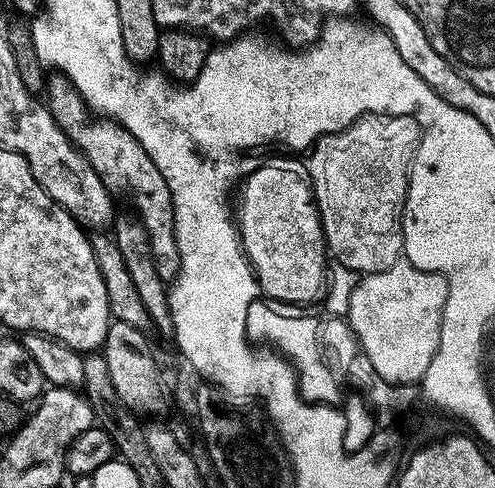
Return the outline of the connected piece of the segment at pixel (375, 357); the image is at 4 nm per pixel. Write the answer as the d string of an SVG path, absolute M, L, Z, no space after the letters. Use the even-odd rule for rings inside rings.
M401 255L390 268L363 275L348 300L346 318L354 330L355 339L364 345L369 367L392 382L409 382L412 378L420 382L425 379L440 342L440 336L406 336L406 312L410 312L410 328L414 328L414 310L420 310L414 306L424 306L416 304L416 300L410 300L410 304L406 300L406 270L414 267L411 259Z

